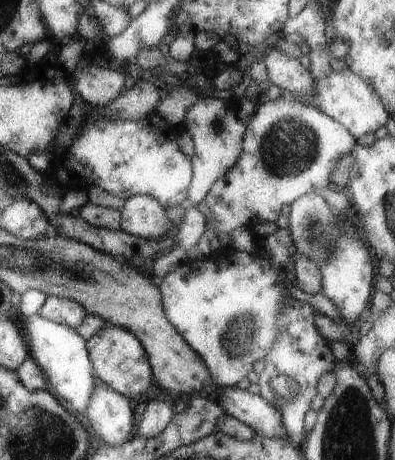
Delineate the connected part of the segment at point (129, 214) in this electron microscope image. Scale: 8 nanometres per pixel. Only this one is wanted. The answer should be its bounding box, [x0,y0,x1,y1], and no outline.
[120,194,171,240]

